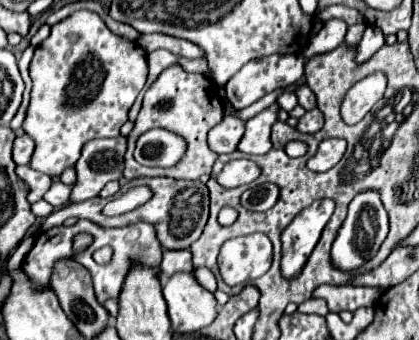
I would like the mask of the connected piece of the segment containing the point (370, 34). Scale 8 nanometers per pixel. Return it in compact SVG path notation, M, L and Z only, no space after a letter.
M367 26L359 46L357 46L357 62L365 62L367 58L371 58L381 46L385 44L385 36L377 26Z

